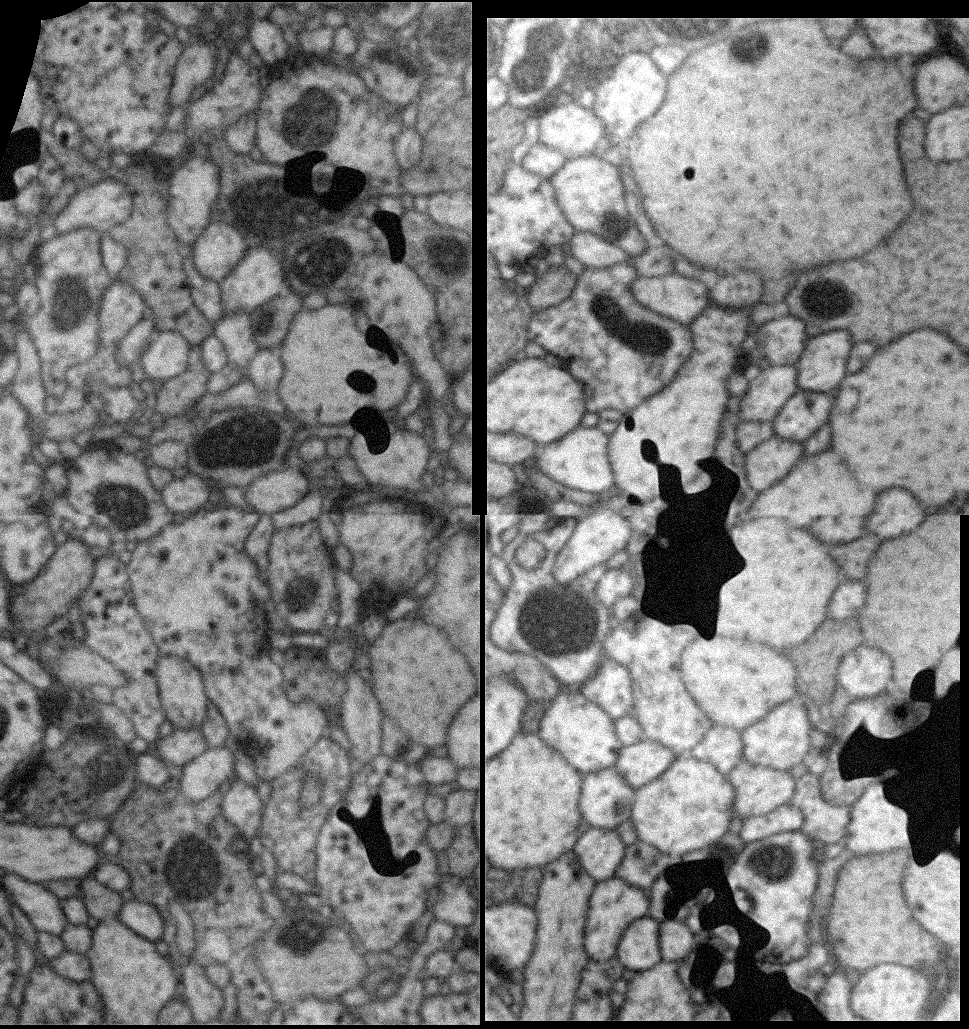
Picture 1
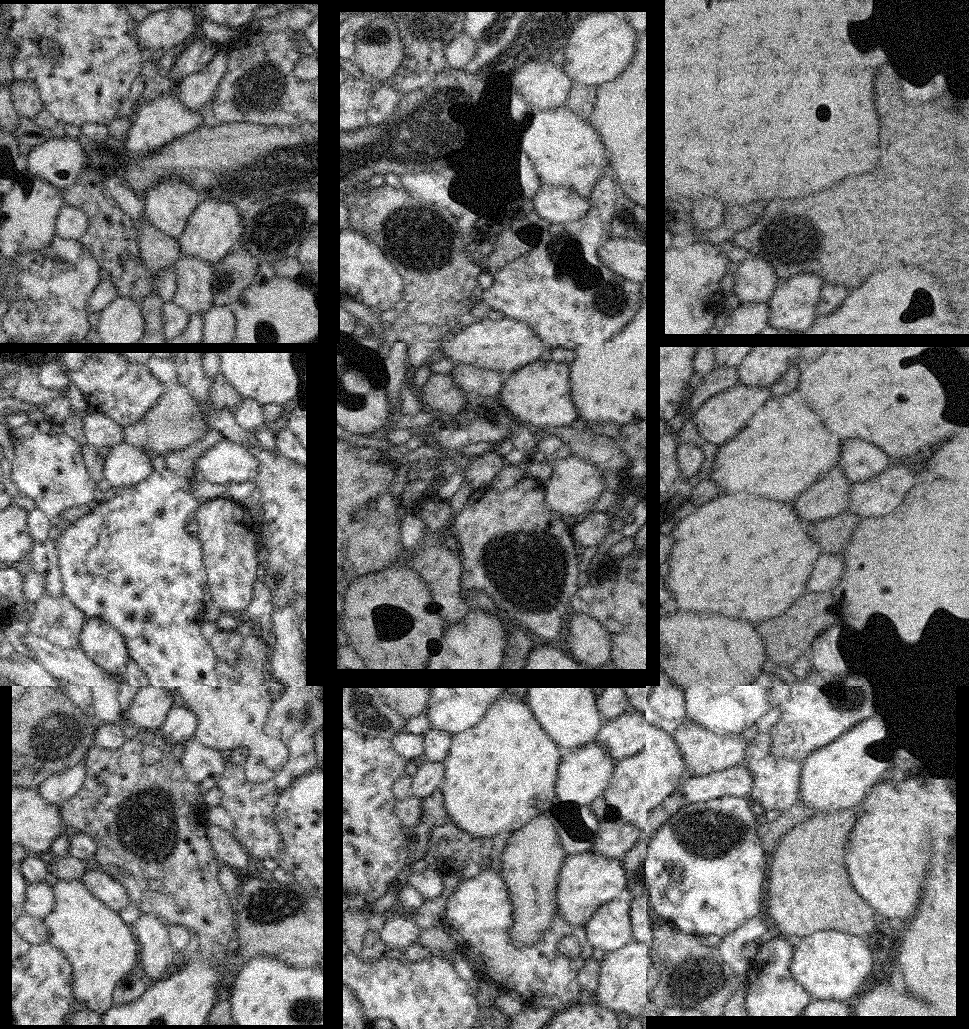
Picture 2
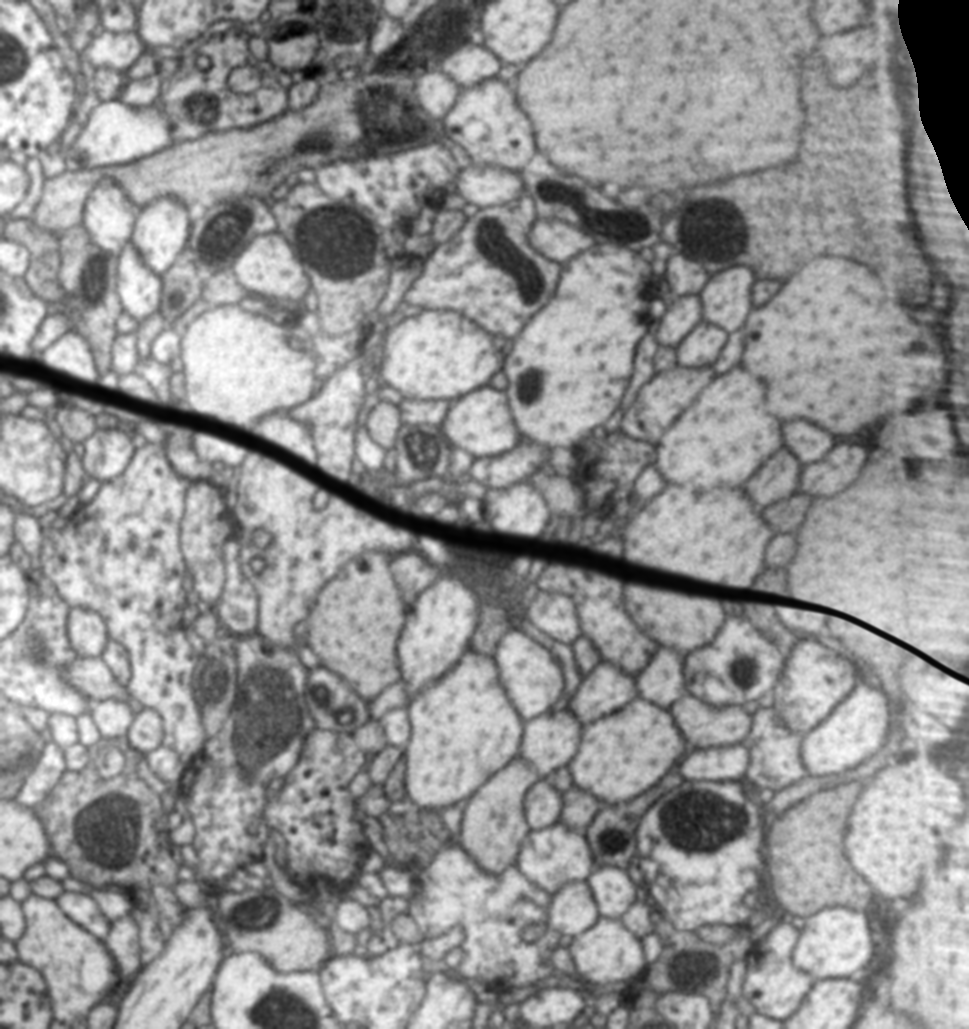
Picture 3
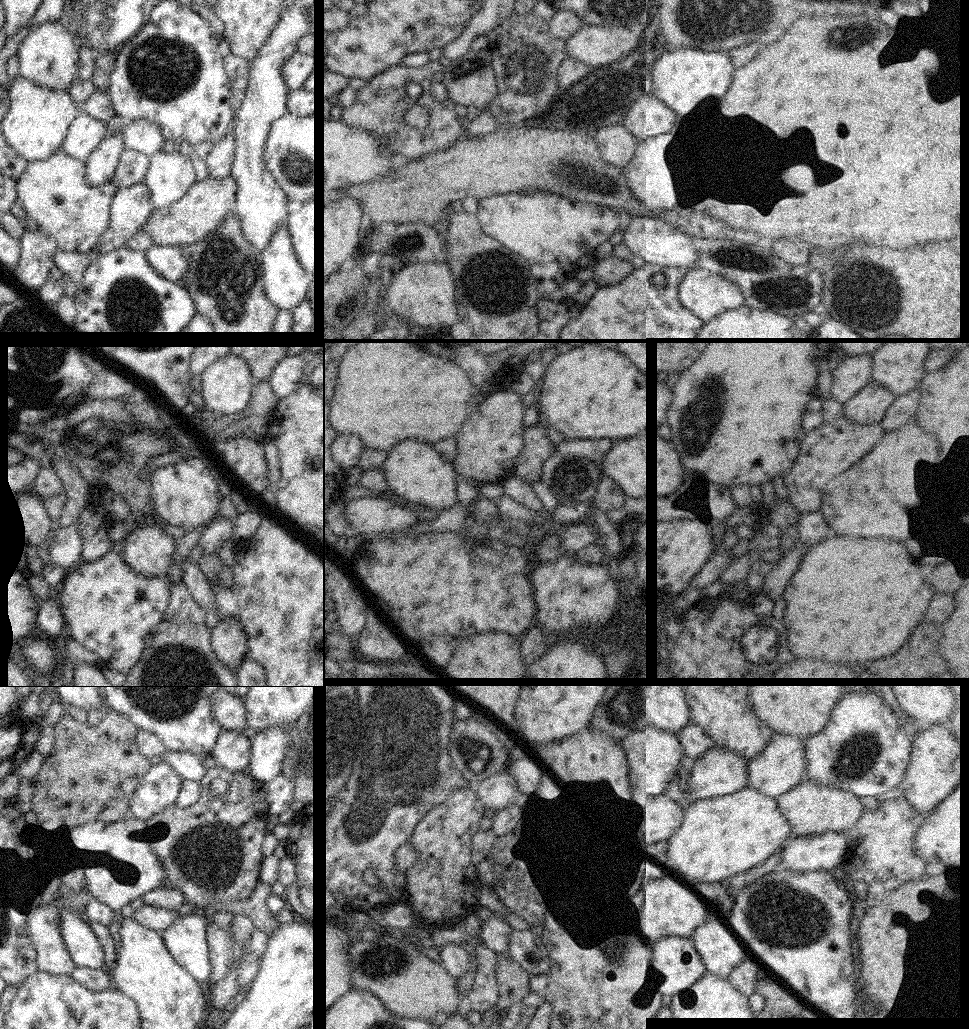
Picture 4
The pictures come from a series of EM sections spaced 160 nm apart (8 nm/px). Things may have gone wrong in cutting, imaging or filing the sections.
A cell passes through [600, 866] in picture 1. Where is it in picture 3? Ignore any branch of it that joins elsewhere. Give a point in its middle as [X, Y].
[542, 805]

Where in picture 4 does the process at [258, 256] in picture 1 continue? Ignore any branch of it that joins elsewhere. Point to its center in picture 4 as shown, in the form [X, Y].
[331, 235]

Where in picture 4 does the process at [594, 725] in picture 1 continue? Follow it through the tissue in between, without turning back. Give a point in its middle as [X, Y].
[648, 759]

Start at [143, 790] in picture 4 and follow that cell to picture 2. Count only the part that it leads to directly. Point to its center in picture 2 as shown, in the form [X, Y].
[56, 789]

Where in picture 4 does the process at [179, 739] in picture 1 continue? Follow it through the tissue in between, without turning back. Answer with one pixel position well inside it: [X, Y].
[233, 751]

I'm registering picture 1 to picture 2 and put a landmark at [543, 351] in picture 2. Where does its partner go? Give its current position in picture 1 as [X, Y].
[592, 413]

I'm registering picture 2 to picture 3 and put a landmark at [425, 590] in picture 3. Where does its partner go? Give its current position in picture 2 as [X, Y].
[473, 592]

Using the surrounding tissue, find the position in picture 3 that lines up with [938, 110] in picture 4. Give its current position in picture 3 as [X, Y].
[774, 25]

